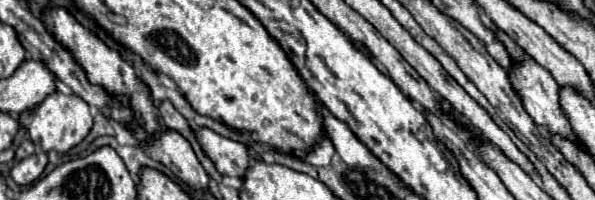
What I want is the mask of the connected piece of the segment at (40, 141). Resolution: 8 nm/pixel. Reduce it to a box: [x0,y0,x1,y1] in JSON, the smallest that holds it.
[28,92,92,154]

